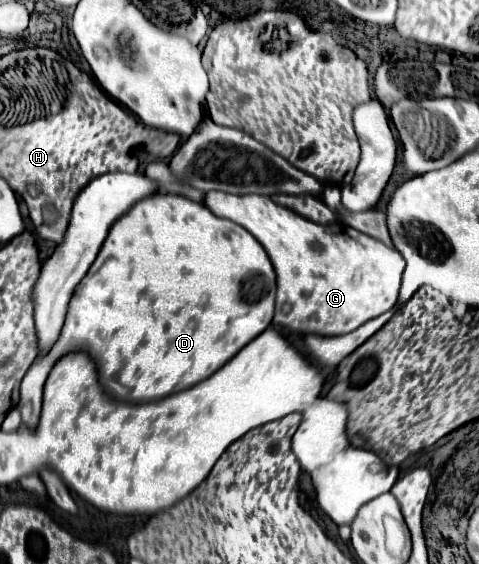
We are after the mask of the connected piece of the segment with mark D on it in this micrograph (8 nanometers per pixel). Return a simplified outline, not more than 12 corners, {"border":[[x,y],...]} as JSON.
{"border":[[156,193],[118,219],[20,387],[194,387],[272,321],[264,247]]}

